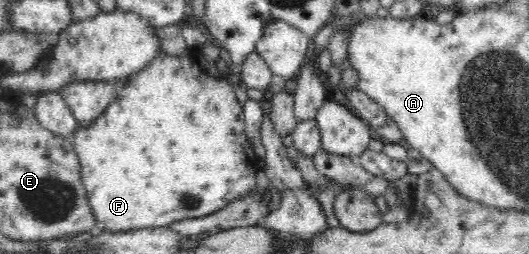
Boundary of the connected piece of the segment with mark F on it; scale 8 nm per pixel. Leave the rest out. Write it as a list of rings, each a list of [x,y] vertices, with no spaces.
[[[162,51],[145,69],[141,69],[119,83],[117,99],[110,103],[99,117],[87,125],[79,126],[74,131],[71,142],[80,161],[82,183],[86,189],[92,212],[96,220],[103,224],[105,231],[119,233],[133,231],[133,229],[165,228],[165,225],[171,225],[175,221],[207,217],[212,212],[223,209],[235,198],[246,196],[256,190],[255,175],[260,170],[260,166],[249,139],[247,139],[243,110],[235,96],[235,90],[235,86],[229,82],[227,75],[219,74],[215,62],[210,59],[205,64],[196,56],[195,52],[178,57],[170,56]]]

